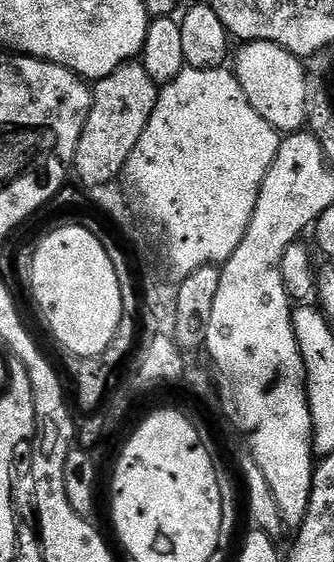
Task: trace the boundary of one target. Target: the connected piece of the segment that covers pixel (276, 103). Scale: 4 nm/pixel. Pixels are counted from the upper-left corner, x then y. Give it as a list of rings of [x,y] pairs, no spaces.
[[[264,40],[250,41],[240,48],[243,49],[239,53],[236,51],[233,56],[233,71],[237,82],[241,82],[241,90],[245,98],[249,98],[249,106],[253,106],[253,110],[257,110],[257,114],[261,114],[261,118],[265,118],[265,122],[269,122],[269,126],[273,126],[280,134],[300,131],[307,124],[306,88],[308,85],[304,61],[289,50]]]

